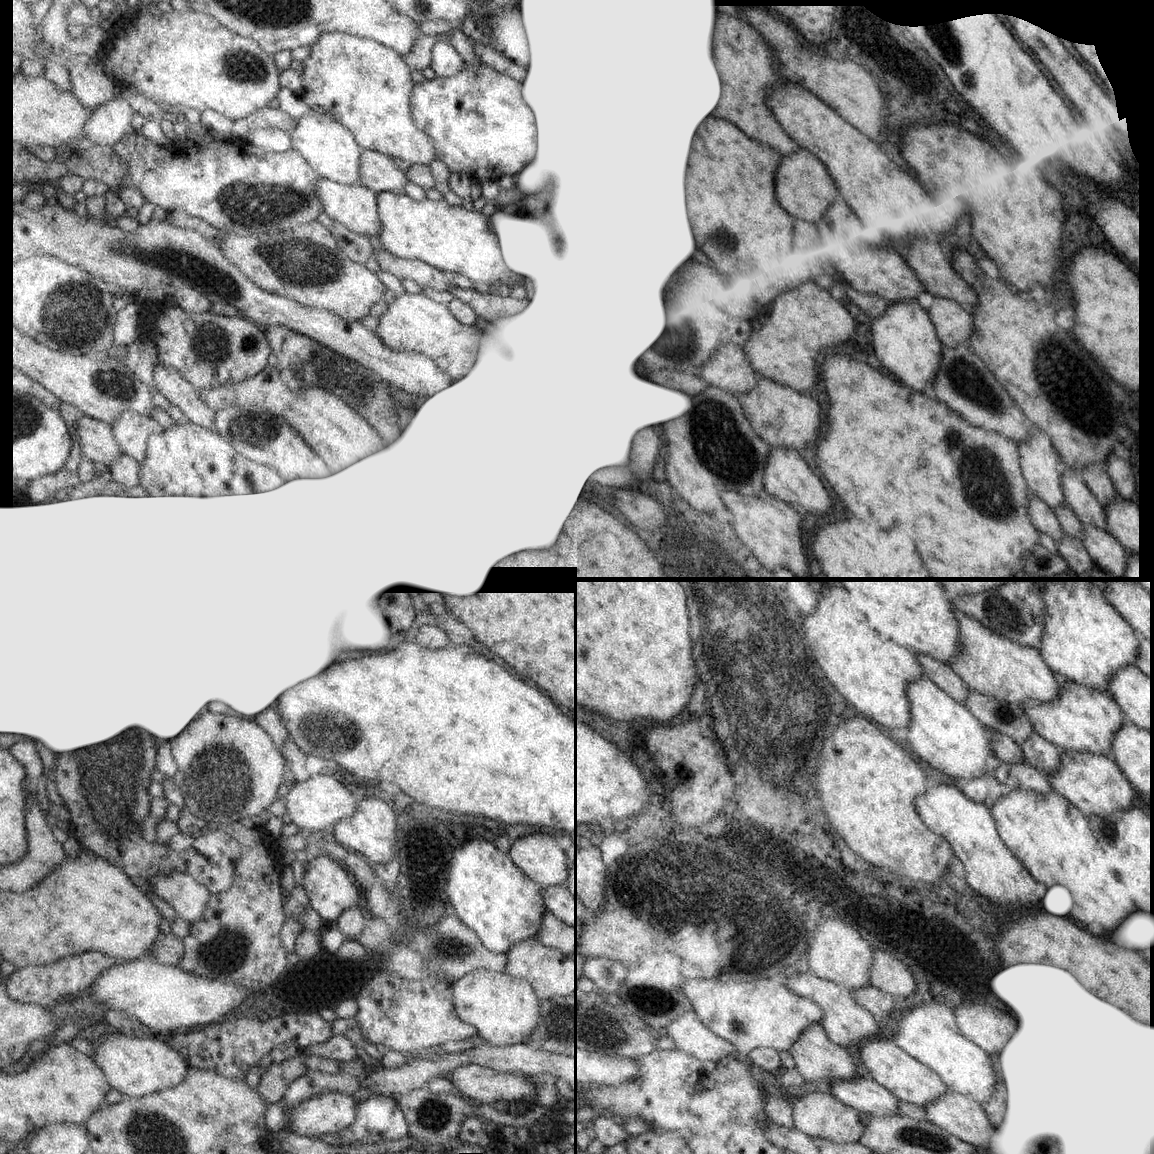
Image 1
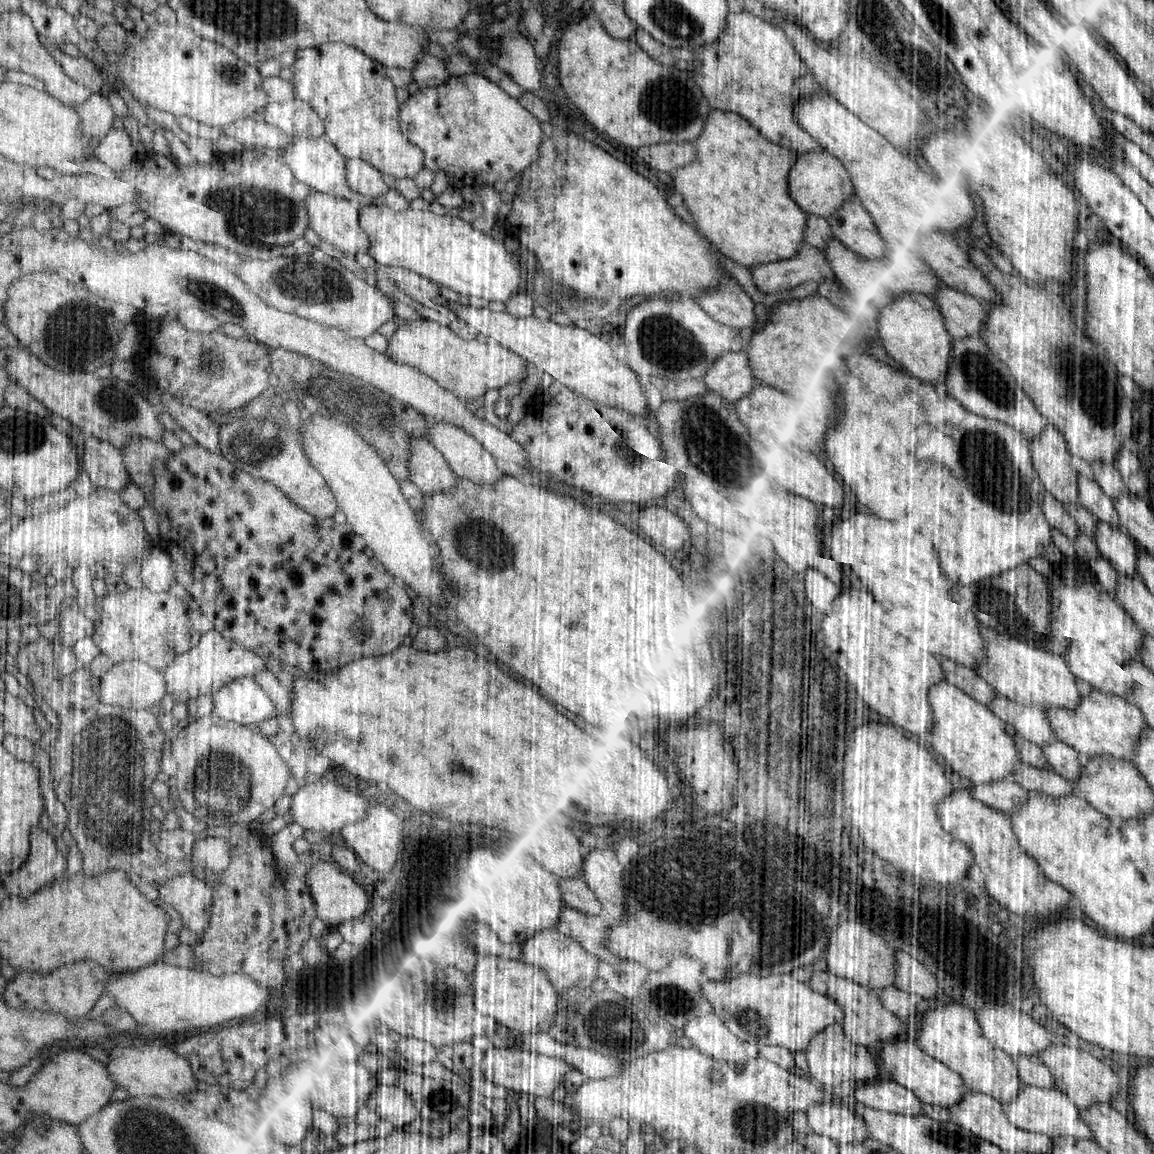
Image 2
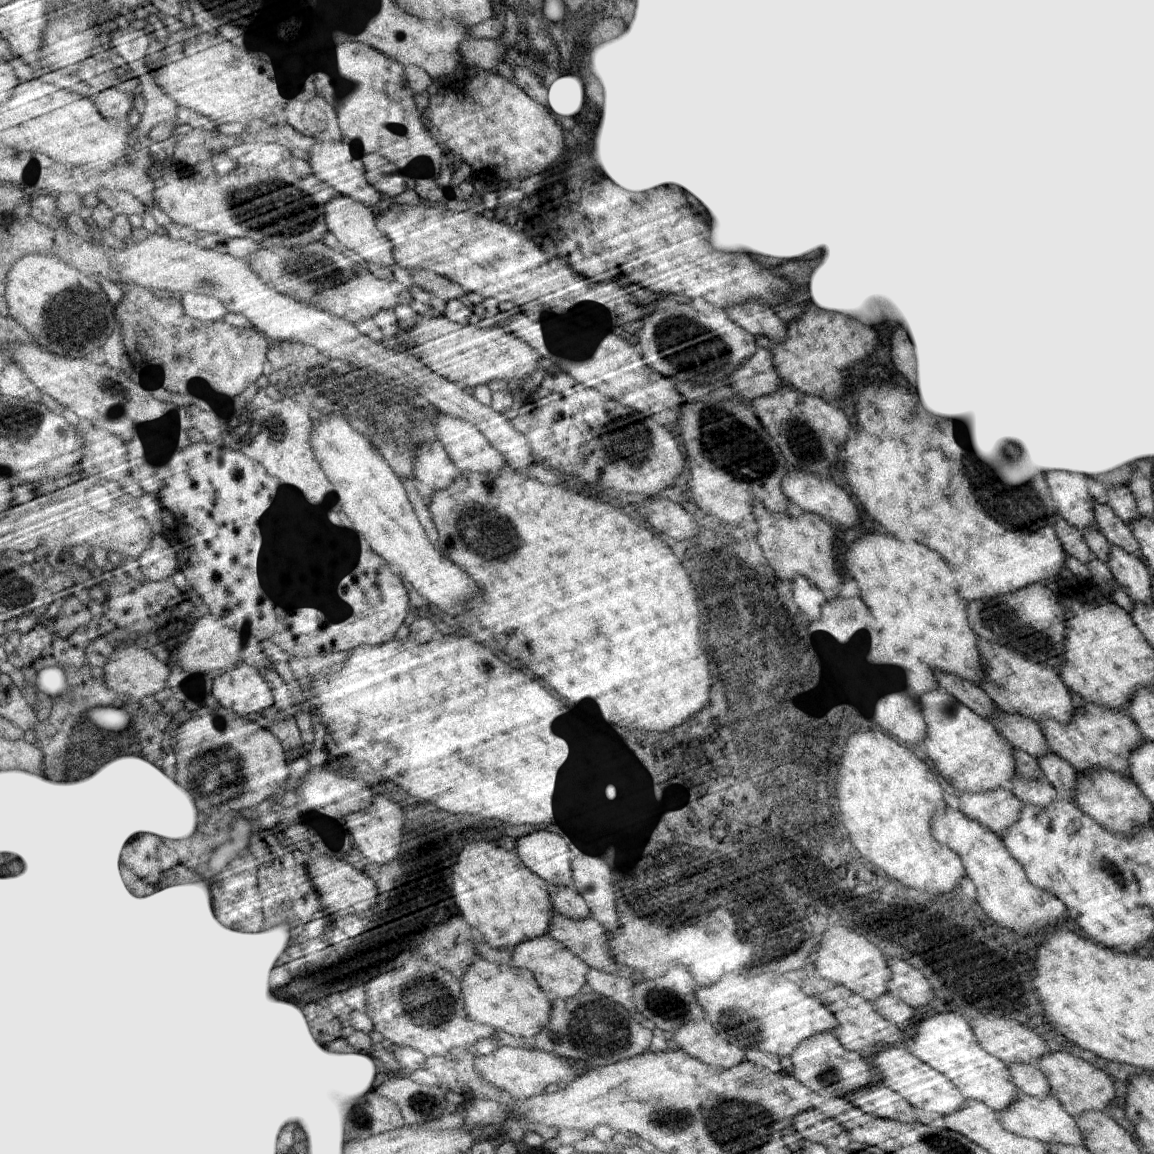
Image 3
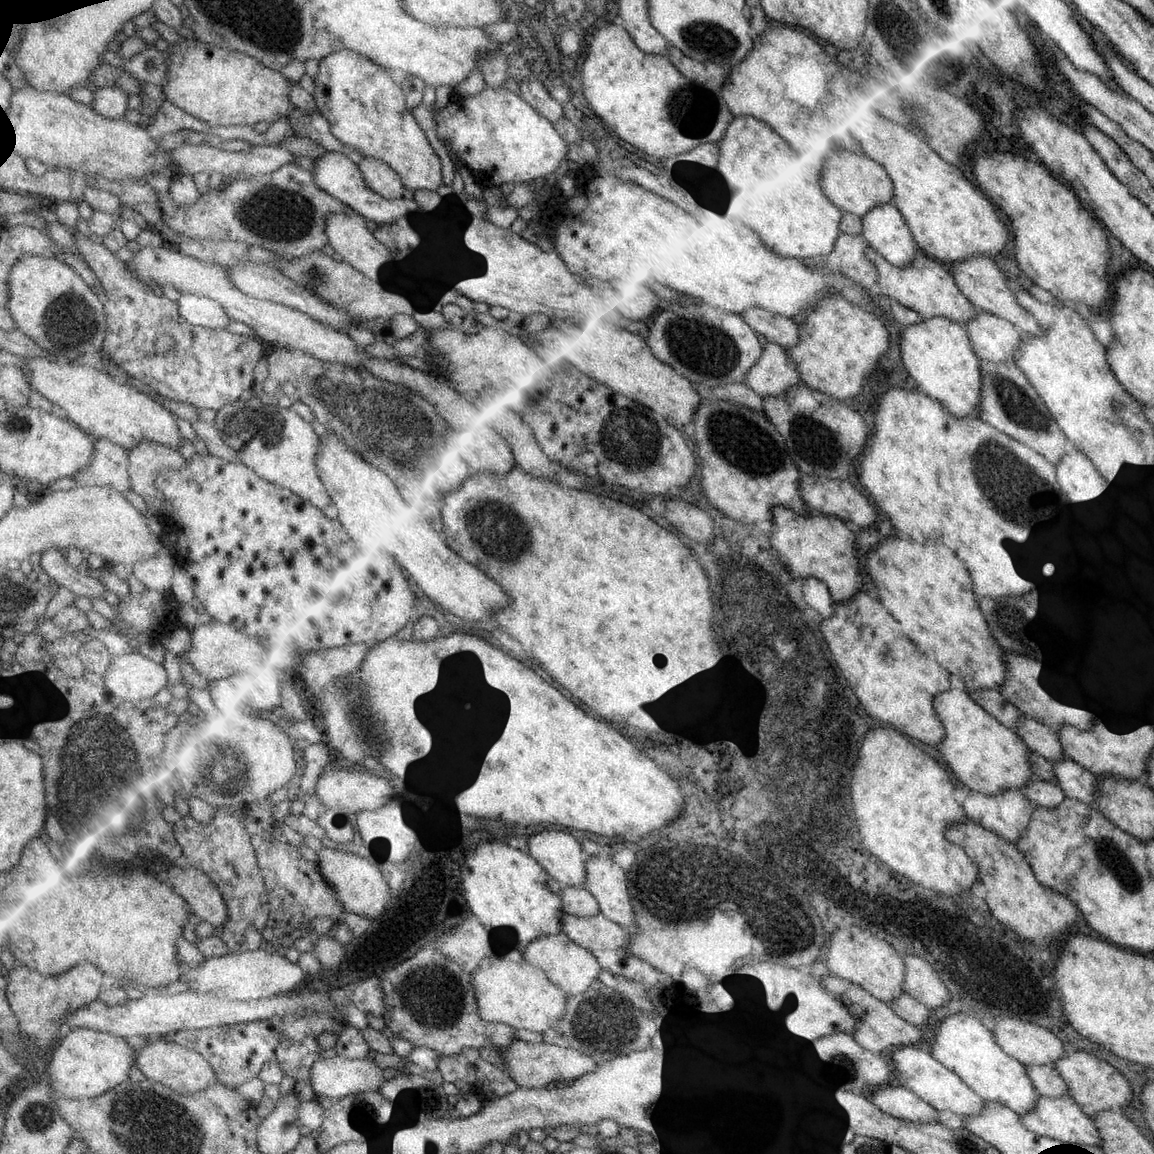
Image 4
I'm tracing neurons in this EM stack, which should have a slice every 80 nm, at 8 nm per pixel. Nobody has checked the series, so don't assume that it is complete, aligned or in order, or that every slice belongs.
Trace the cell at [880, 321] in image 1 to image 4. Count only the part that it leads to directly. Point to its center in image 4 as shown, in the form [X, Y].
[937, 353]

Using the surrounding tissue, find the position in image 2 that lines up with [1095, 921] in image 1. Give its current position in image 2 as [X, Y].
[1108, 918]

